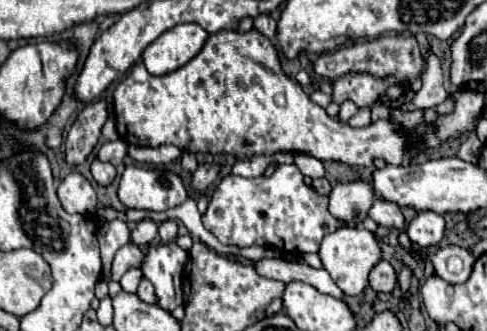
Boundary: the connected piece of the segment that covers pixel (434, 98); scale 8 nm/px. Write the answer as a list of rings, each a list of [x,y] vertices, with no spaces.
[[[430,49],[426,57],[426,69],[422,71],[422,89],[414,95],[414,99],[404,105],[404,109],[428,109],[446,101],[448,93],[442,85],[442,67],[436,53]]]

